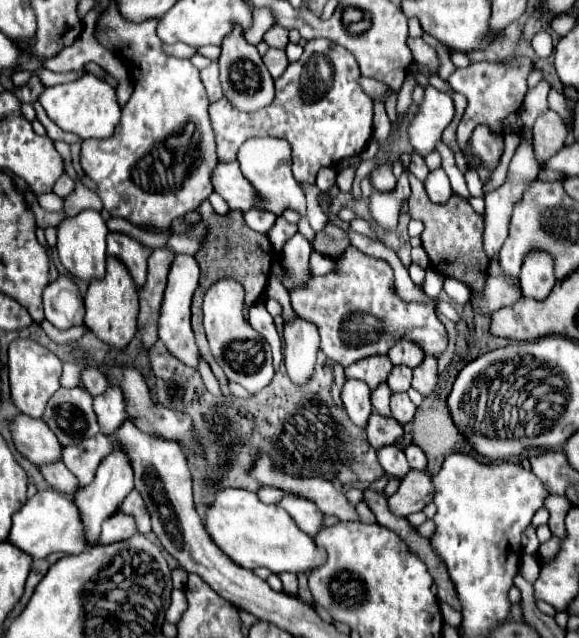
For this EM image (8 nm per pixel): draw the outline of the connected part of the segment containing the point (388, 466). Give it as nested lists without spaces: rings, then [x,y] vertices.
[[[396,445],[392,447],[384,447],[382,451],[378,451],[378,461],[382,465],[382,469],[388,473],[388,477],[402,481],[406,477],[406,473],[410,471],[410,465],[406,463],[406,455],[402,449],[398,449]]]

